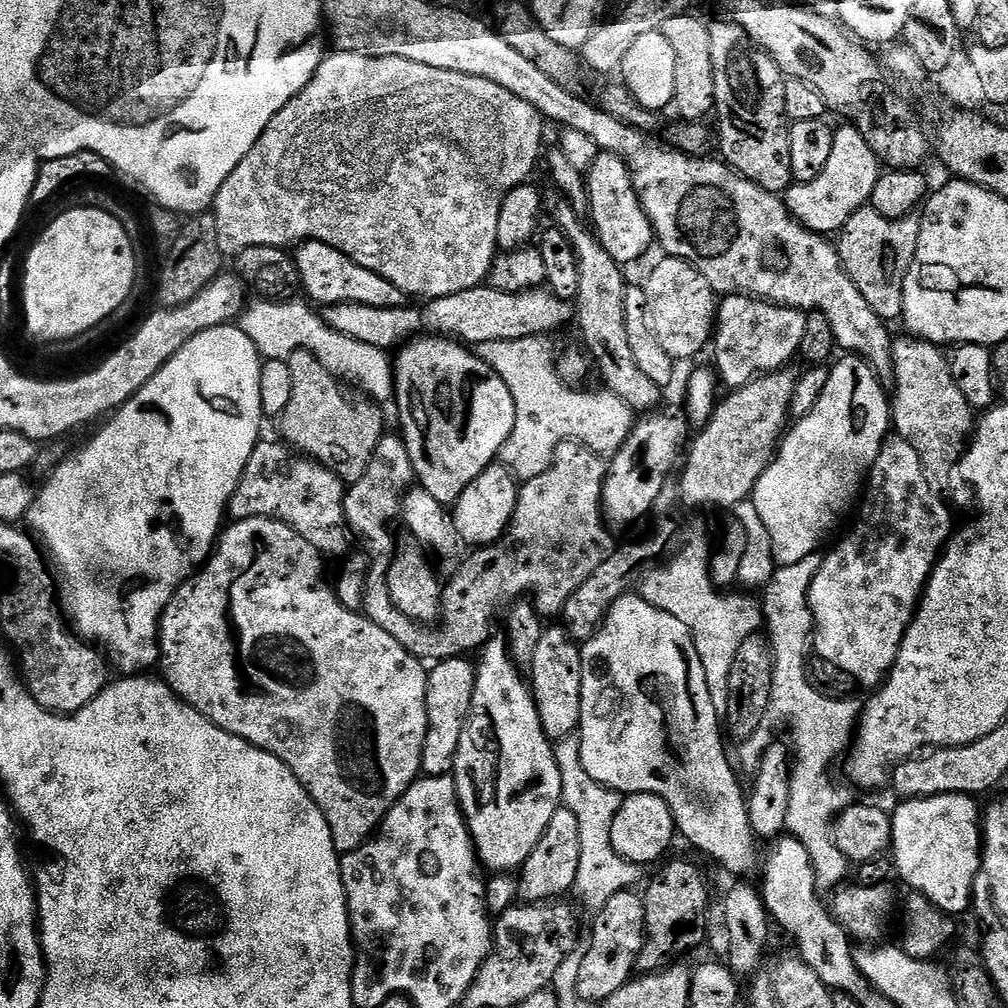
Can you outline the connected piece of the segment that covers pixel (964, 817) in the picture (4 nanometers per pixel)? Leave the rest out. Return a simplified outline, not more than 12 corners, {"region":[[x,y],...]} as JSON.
{"region":[[962,794],[905,799],[894,868],[943,912],[969,911],[982,808]]}

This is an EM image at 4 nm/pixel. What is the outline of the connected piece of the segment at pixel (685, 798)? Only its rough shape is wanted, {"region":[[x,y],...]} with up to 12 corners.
{"region":[[639,594],[583,641],[582,764],[736,878],[750,826],[692,631]]}

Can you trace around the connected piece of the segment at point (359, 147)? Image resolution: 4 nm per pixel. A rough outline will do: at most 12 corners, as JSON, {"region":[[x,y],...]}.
{"region":[[333,51],[214,201],[221,253],[479,288],[544,117]]}

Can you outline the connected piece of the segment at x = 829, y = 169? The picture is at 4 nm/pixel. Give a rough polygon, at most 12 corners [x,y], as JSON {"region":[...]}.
{"region":[[854,126],[814,182],[782,199],[804,228],[839,233],[874,194],[882,162]]}

